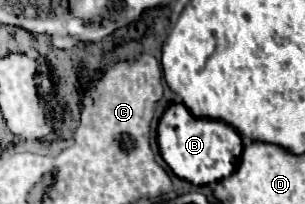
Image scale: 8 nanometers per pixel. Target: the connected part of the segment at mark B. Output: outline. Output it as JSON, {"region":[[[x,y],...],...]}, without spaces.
{"region":[[[172,103],[162,113],[156,129],[156,143],[162,159],[170,165],[174,175],[194,185],[208,185],[228,177],[238,167],[242,155],[242,141],[234,127],[222,121],[196,119],[182,103]]]}

